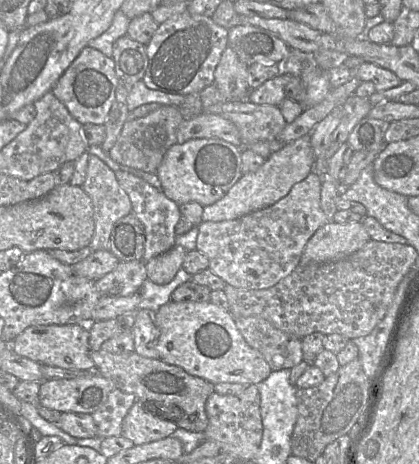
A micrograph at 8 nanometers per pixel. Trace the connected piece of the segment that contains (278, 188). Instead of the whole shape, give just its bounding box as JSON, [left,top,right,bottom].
[202,135,314,221]

